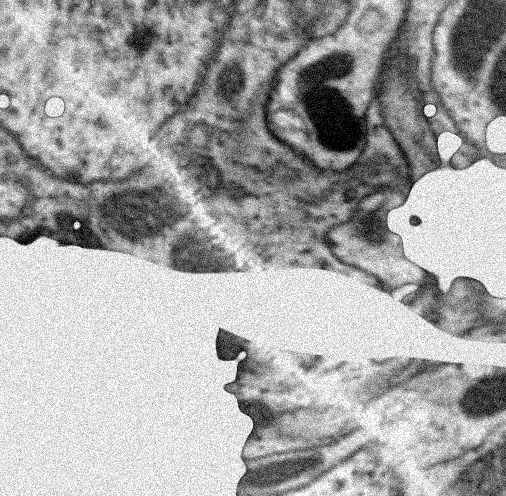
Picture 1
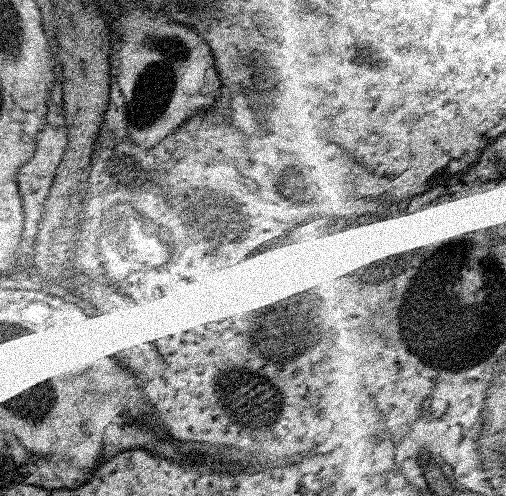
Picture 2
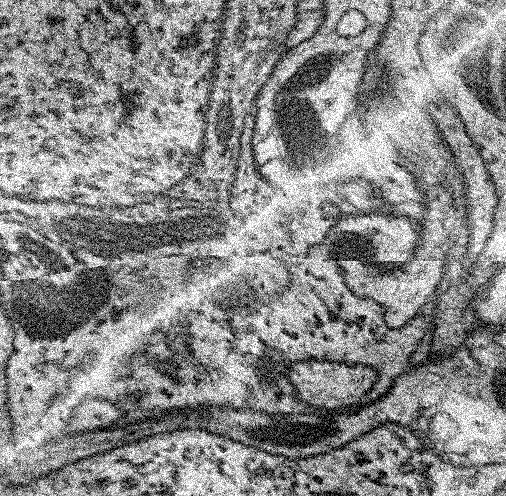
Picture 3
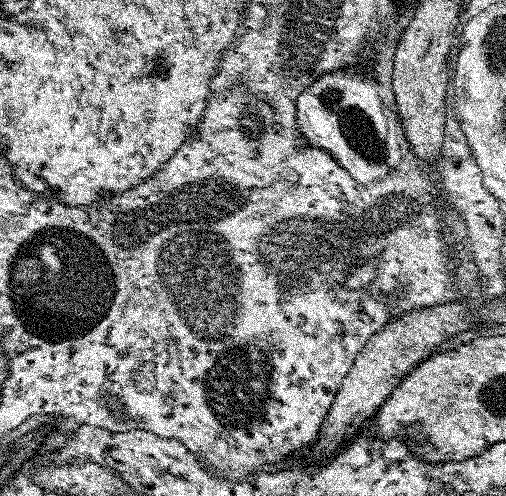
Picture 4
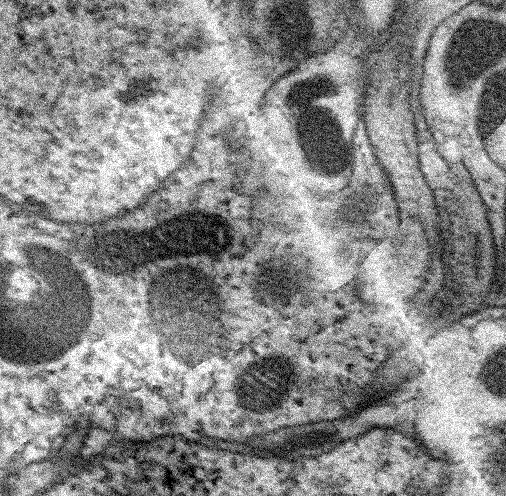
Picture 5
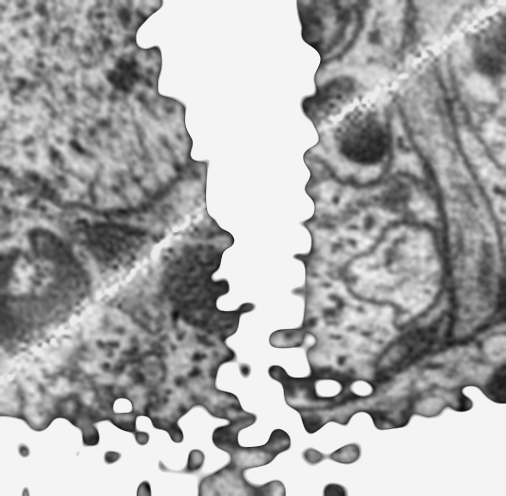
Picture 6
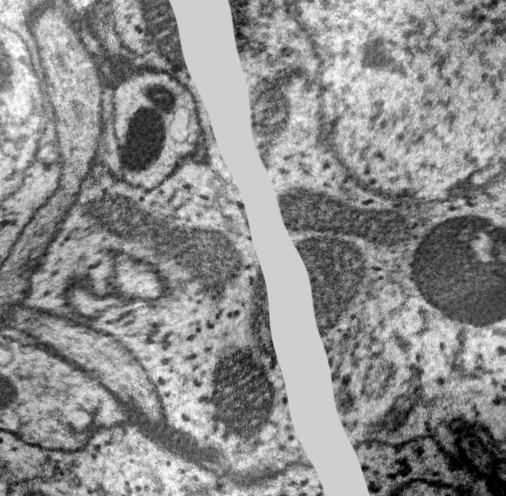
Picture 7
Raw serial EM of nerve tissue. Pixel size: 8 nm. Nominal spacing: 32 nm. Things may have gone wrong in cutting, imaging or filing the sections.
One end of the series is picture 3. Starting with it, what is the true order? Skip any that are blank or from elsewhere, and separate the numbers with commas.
3, 1, 6, 5, 2, 7, 4

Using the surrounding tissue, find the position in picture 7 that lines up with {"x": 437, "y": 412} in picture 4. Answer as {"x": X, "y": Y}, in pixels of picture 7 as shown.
{"x": 59, "y": 402}

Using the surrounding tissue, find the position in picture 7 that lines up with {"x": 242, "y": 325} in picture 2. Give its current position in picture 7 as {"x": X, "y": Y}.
{"x": 249, "y": 308}

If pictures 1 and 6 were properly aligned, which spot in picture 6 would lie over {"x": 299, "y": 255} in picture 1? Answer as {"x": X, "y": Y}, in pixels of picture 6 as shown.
{"x": 314, "y": 289}

